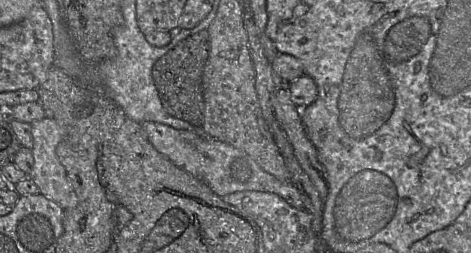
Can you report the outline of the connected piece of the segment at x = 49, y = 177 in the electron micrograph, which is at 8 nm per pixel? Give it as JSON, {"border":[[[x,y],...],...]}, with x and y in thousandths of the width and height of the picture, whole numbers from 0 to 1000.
{"border":[[[98,462],[66,490],[70,581],[66,589],[72,656],[66,688],[68,708],[85,751],[85,767],[119,798],[134,826],[153,826],[163,814],[163,771],[142,700],[136,656],[119,613],[119,581],[138,542],[136,506],[119,474]]]}

